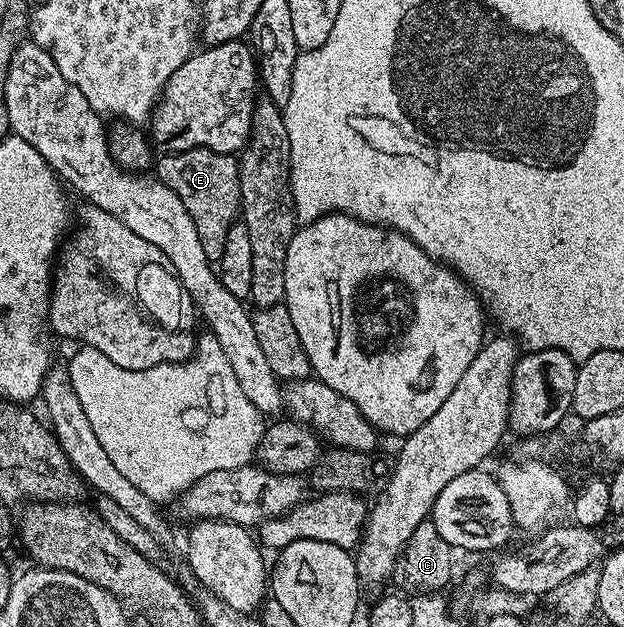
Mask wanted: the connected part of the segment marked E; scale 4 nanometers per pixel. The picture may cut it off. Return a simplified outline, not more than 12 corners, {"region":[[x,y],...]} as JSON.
{"region":[[164,153],[155,178],[178,193],[206,257],[241,214],[237,156]]}

